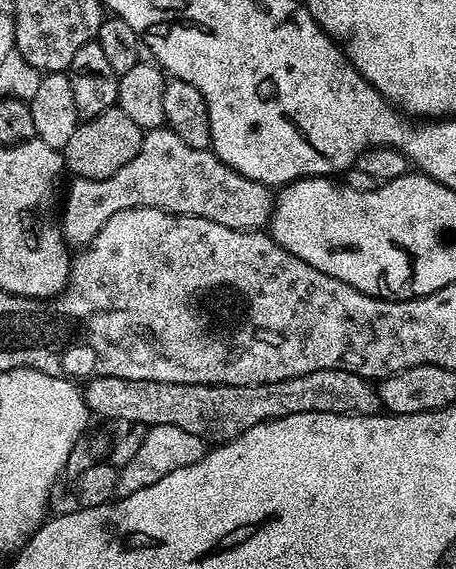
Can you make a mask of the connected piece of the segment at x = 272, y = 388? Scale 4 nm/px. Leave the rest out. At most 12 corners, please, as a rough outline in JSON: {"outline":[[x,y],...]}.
{"outline":[[341,368],[263,385],[94,374],[94,416],[227,443],[295,413],[376,415]]}

